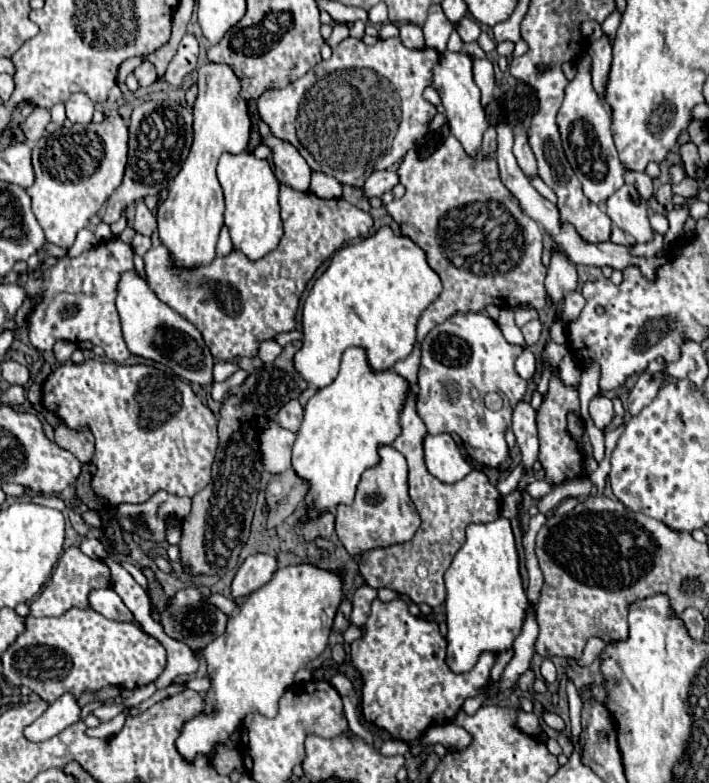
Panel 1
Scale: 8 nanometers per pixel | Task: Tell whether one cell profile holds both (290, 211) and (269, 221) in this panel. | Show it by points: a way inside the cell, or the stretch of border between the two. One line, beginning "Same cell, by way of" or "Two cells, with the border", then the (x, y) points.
Two cells, with the border (234, 250), (241, 251), (249, 261), (255, 262), (263, 259), (267, 253), (274, 251), (278, 247), (284, 233), (278, 202), (280, 184)

